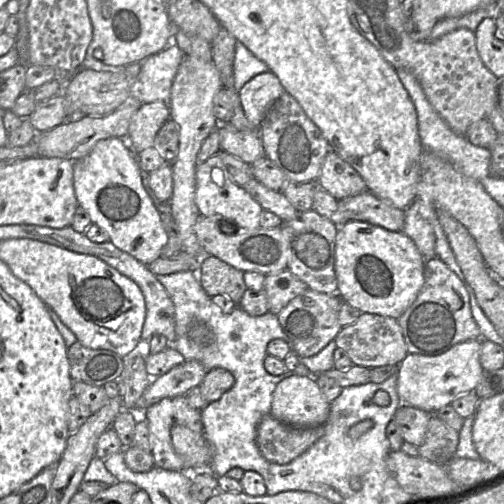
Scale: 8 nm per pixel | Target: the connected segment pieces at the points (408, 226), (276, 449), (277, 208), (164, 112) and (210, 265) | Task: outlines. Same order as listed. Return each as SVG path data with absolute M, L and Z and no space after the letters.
M414 199L405 209L405 221L402 232L417 246L425 260L436 256L437 237L432 224L422 215L420 209L423 200Z
M269 414L262 418L257 427L256 442L267 461L284 465L307 451L323 434L324 425L298 428Z
M254 177L242 187L264 210L276 214L282 221L292 220L299 213L281 191L267 188Z
M163 102L143 104L133 115L128 136L132 152L138 155L154 145L156 135L163 124L170 119L170 108Z
M203 255L197 273L210 297L227 295L238 305L247 289L244 272L212 255Z

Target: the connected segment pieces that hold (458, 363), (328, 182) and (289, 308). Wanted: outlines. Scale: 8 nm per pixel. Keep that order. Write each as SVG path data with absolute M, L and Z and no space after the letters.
M471 339L435 356L408 353L398 368L397 392L402 403L434 414L457 397L473 392L484 371L480 349L481 339Z
M333 150L325 156L317 182L337 200L368 190L361 175Z
M309 288L292 299L278 314L278 321L289 339L291 351L300 358L311 357L334 340L342 329L338 320L342 302L338 294L325 294Z

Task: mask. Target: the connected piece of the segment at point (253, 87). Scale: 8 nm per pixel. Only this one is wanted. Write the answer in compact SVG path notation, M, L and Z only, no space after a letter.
M268 71L249 80L239 92L239 99L248 121L259 129L267 112L283 94L278 77Z

